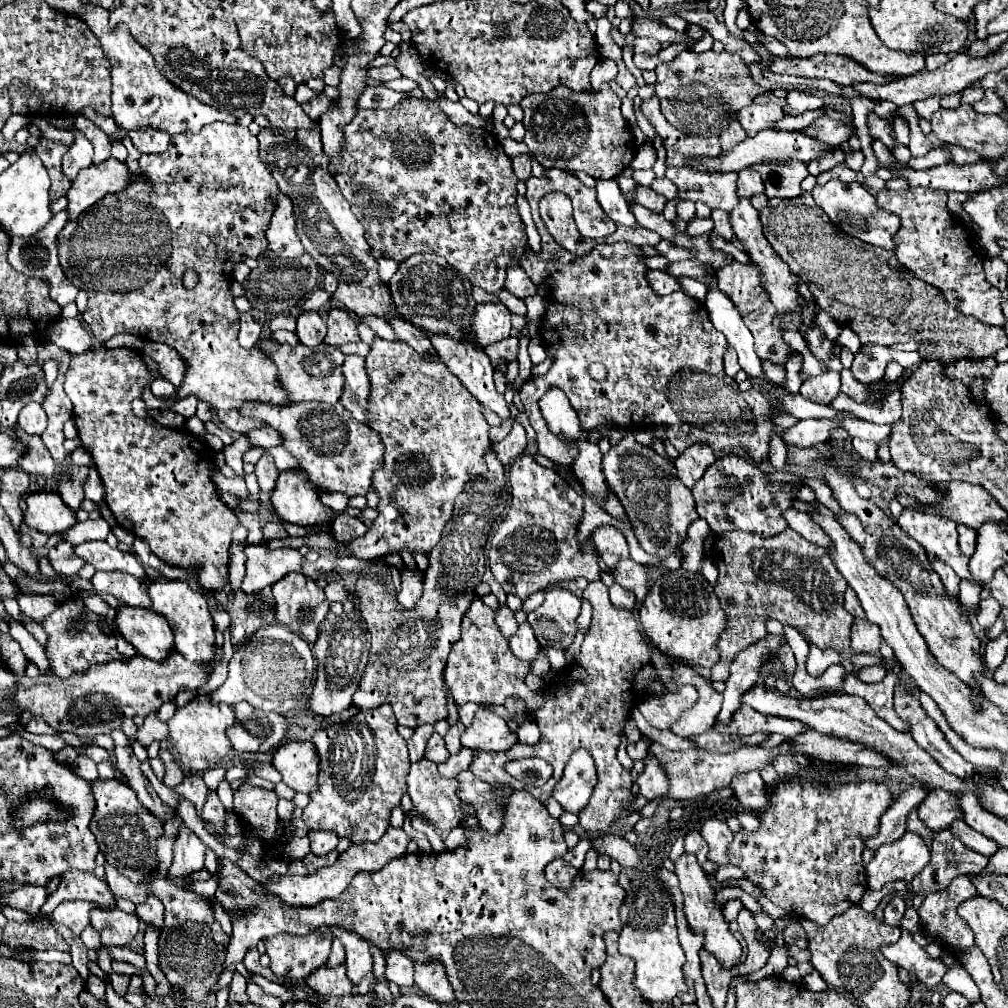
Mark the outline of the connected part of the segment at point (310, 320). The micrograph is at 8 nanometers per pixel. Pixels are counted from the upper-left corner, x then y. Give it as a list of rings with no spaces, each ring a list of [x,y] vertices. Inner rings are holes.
[[[306,311],[296,319],[296,335],[302,345],[320,345],[326,335],[326,323],[318,311]]]

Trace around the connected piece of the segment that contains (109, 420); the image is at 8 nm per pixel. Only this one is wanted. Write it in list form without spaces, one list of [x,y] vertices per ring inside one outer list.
[[[104,345],[100,347],[92,347],[88,349],[86,353],[80,353],[80,355],[72,355],[72,361],[70,361],[70,367],[68,367],[68,373],[66,373],[66,381],[64,381],[64,389],[66,389],[66,395],[70,397],[72,405],[74,405],[74,423],[78,427],[78,437],[82,439],[82,445],[88,449],[88,453],[94,457],[94,463],[96,463],[96,471],[98,475],[102,477],[102,483],[104,483],[104,489],[106,489],[106,505],[110,507],[110,511],[114,513],[116,521],[120,527],[124,527],[126,531],[142,537],[148,545],[150,545],[150,551],[162,559],[164,563],[168,565],[174,565],[174,567],[184,567],[184,569],[196,569],[198,571],[198,579],[200,579],[200,585],[206,589],[206,591],[220,591],[226,587],[228,583],[228,549],[230,549],[230,543],[232,543],[232,531],[236,529],[238,521],[234,517],[234,511],[228,509],[220,499],[218,499],[218,493],[216,493],[216,487],[214,483],[210,481],[210,457],[208,457],[208,451],[204,447],[204,443],[198,443],[194,439],[192,433],[182,433],[182,431],[174,431],[174,429],[164,429],[164,427],[154,427],[154,425],[148,425],[144,419],[140,417],[134,417],[132,415],[132,407],[130,407],[130,401],[134,397],[140,397],[140,391],[142,387],[152,379],[152,377],[158,377],[156,371],[148,371],[140,359],[140,355],[134,351],[134,349],[128,349],[128,347],[118,347],[118,349],[106,349]]]

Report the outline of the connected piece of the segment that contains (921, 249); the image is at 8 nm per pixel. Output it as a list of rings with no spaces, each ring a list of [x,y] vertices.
[[[882,189],[876,201],[882,209],[900,217],[900,229],[896,231],[896,257],[924,283],[934,285],[942,291],[950,307],[964,315],[972,315],[988,325],[1004,325],[1002,313],[1002,291],[990,285],[984,277],[984,251],[976,241],[976,235],[956,221],[946,209],[946,191],[934,189],[904,189],[888,191]]]

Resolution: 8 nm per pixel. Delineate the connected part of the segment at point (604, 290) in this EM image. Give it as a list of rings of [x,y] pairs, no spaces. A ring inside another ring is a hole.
[[[562,169],[544,171],[540,177],[530,177],[526,181],[526,199],[534,213],[534,221],[538,225],[538,233],[542,237],[542,253],[536,255],[528,249],[520,257],[520,265],[526,269],[528,277],[538,285],[542,277],[548,277],[548,287],[552,293],[546,295],[548,305],[544,319],[540,323],[542,331],[540,337],[546,345],[546,351],[554,355],[554,365],[550,367],[548,375],[534,377],[526,381],[520,389],[522,403],[526,407],[526,415],[530,425],[536,431],[538,451],[548,459],[570,465],[576,457],[576,449],[566,447],[564,439],[550,433],[540,409],[538,399],[546,393],[548,387],[560,387],[566,397],[570,399],[572,407],[580,415],[580,423],[586,431],[596,429],[598,425],[612,425],[612,427],[632,427],[632,429],[648,429],[652,425],[666,425],[668,427],[668,441],[682,453],[688,445],[694,443],[708,443],[714,453],[724,453],[734,447],[742,447],[754,461],[762,461],[768,457],[768,441],[772,435],[772,399],[762,395],[760,391],[740,391],[738,383],[724,373],[722,357],[728,349],[726,337],[714,329],[712,321],[708,321],[708,311],[696,299],[686,293],[672,293],[662,297],[652,291],[646,281],[646,267],[642,267],[642,251],[630,243],[612,243],[612,245],[596,245],[588,255],[578,257],[568,249],[556,245],[544,223],[540,221],[538,201],[546,193],[554,189],[590,189],[590,201],[596,199],[594,187],[586,187],[576,175],[570,175]],[[592,361],[600,361],[608,375],[604,381],[594,381],[588,375],[588,365]]]

